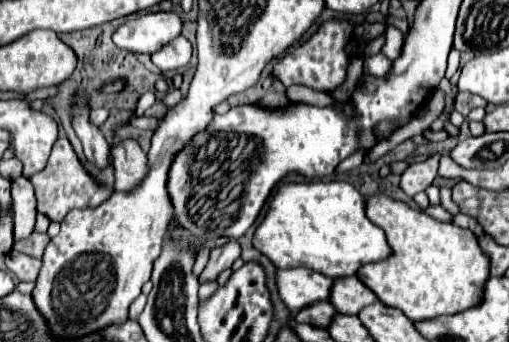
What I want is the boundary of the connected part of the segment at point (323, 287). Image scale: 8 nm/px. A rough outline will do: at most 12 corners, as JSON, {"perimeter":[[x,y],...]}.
{"perimeter":[[277,268],[279,298],[293,314],[329,300],[331,278]]}

